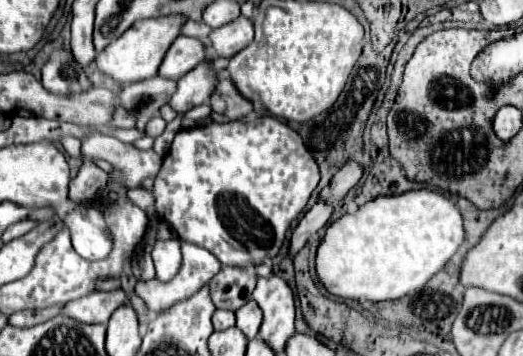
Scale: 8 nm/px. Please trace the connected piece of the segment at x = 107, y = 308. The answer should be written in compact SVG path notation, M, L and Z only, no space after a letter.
M121 289L115 291L93 291L89 297L69 301L63 313L79 323L107 323L111 313L127 301Z

